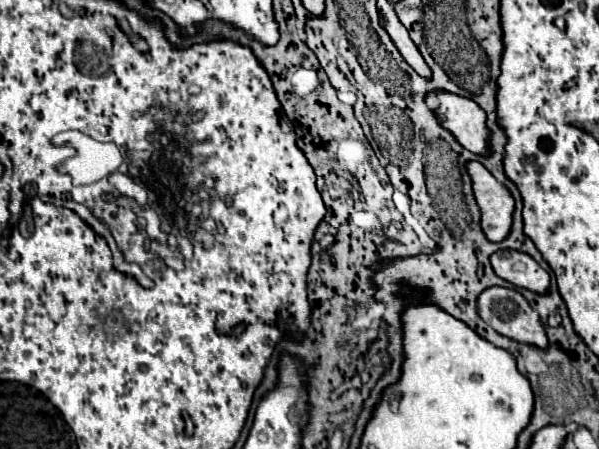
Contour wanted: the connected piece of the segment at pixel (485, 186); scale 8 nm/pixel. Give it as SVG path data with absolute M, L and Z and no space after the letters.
M479 161L467 163L467 169L471 171L475 199L481 207L483 231L487 239L503 241L511 233L515 199L509 189L499 183Z

